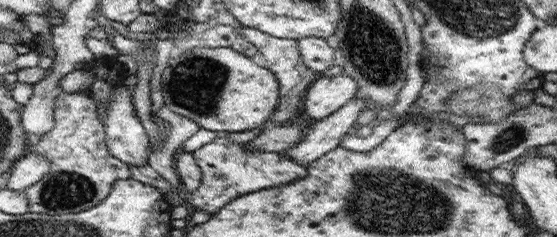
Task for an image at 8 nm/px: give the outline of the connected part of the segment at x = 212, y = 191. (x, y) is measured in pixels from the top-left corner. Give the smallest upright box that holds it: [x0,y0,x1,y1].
[190,131,307,215]

